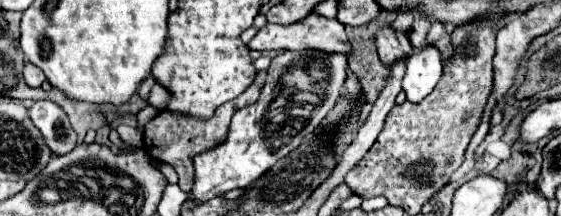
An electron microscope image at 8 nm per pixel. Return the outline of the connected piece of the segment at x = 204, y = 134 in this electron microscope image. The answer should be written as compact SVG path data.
M265 70L257 74L255 82L243 92L239 94L235 100L229 100L225 104L221 104L215 114L211 118L193 118L189 114L181 114L181 112L169 112L169 110L161 110L145 128L143 128L143 144L145 144L145 152L155 158L155 160L163 160L169 162L175 172L179 174L179 188L183 192L191 192L193 182L195 182L195 168L193 168L193 158L201 152L207 150L209 146L215 146L221 138L225 138L227 130L229 130L229 120L233 116L233 112L237 108L249 106L253 102L257 102L259 98L259 88L265 82Z

